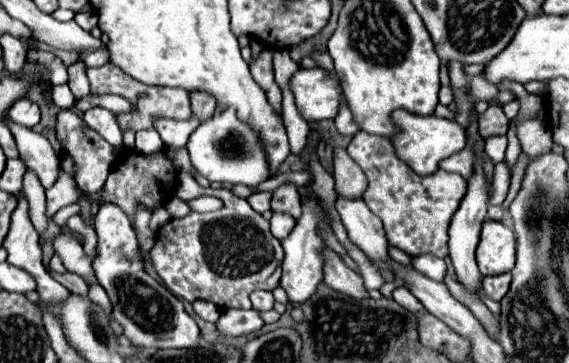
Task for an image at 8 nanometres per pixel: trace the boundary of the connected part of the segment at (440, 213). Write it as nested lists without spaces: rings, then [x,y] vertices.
[[[362,130],[352,136],[348,154],[366,174],[368,188],[364,190],[362,198],[368,208],[382,220],[390,244],[410,256],[434,254],[438,258],[446,258],[450,218],[466,194],[466,180],[454,172],[444,170],[418,176],[394,154],[394,146],[384,136],[374,136]]]

